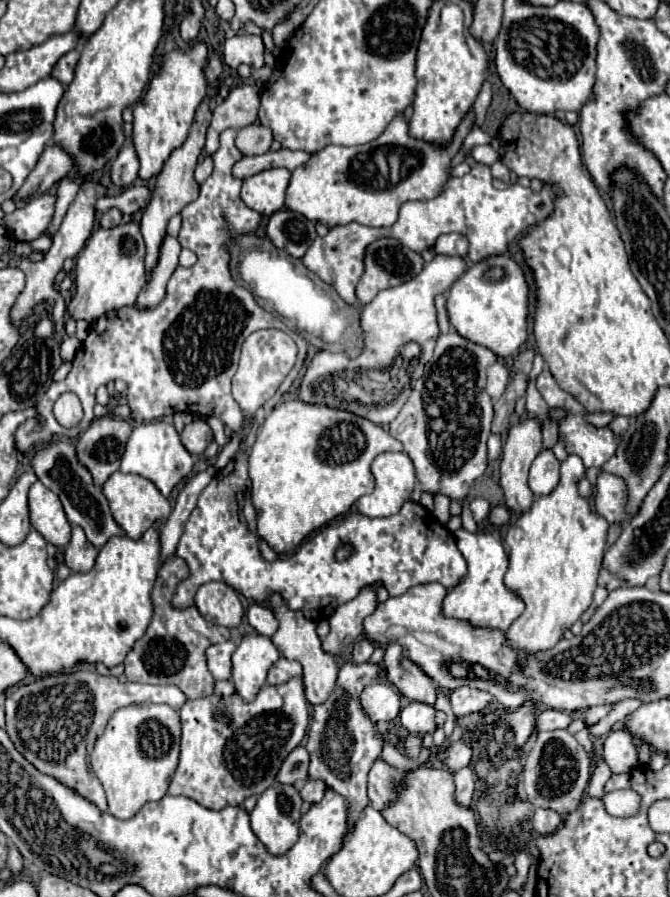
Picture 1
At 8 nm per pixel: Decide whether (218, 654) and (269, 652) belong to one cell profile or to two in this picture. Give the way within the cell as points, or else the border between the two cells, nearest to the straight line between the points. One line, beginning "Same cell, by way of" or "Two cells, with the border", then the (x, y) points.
Two cells, with the border (231, 680), (231, 658), (234, 654), (236, 643)

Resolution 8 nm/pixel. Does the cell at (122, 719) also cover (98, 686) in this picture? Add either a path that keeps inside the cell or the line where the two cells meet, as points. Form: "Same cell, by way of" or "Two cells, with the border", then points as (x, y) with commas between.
Two cells, with the border (92, 753), (94, 745), (98, 737), (104, 732), (108, 721), (122, 707), (133, 704), (166, 704), (179, 710)

